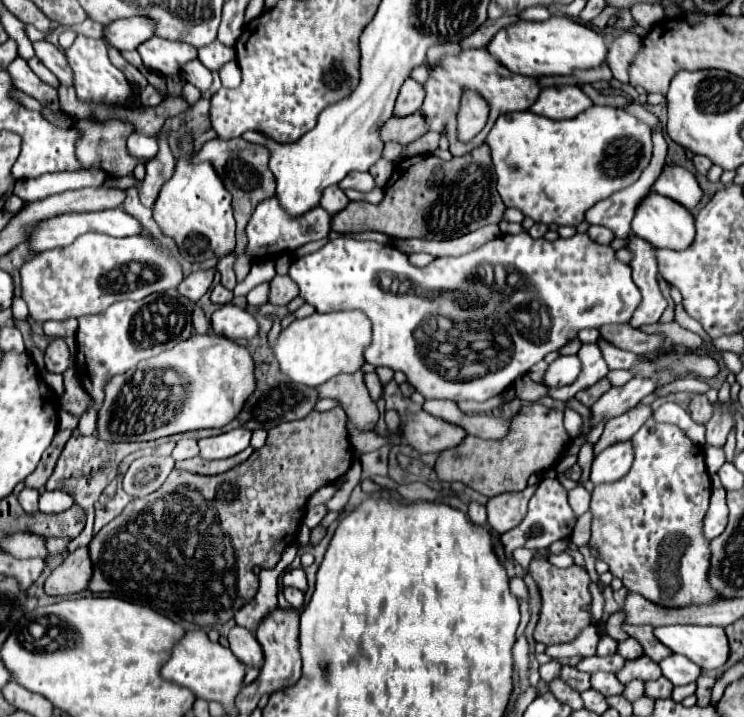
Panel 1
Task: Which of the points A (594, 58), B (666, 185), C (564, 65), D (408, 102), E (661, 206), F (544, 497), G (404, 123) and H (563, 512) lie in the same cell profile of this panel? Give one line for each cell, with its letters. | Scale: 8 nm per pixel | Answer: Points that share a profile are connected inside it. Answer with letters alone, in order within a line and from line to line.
A C
B
D
E
F H
G

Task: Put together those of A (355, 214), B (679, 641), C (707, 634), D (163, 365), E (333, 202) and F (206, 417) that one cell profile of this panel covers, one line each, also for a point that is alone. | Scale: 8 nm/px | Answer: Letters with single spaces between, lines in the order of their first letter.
A
B C
D F
E

